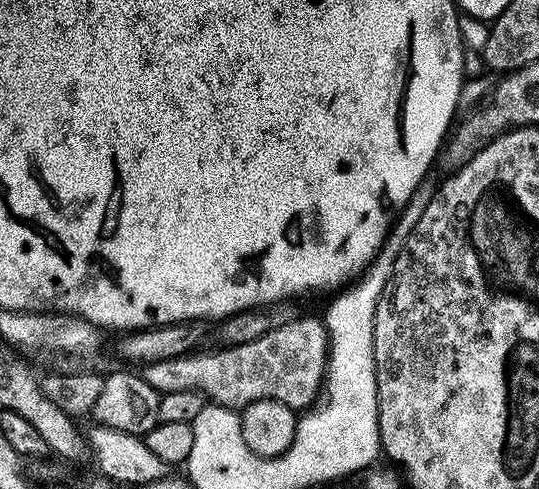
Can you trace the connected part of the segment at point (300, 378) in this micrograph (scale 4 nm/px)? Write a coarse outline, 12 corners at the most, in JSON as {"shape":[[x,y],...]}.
{"shape":[[298,317],[248,344],[146,364],[162,394],[307,409],[328,333]]}

